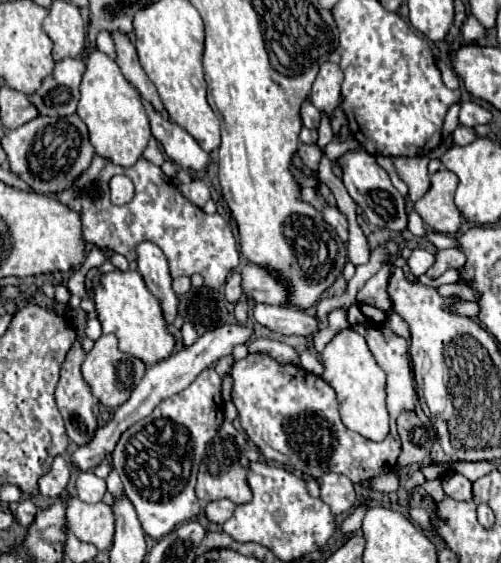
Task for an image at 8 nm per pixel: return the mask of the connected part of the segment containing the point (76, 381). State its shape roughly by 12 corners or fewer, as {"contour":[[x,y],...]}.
{"contour":[[75,339],[55,389],[67,435],[85,445],[97,429],[99,401],[81,377]]}

